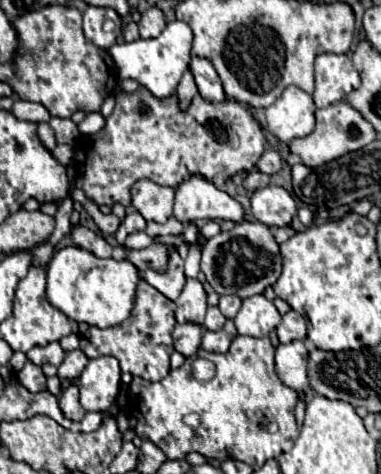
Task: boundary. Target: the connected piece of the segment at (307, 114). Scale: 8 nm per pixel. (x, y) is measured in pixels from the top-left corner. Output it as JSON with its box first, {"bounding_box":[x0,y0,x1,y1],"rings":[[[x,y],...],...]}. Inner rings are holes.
{"bounding_box":[266,85,316,143],"rings":[[[290,85],[284,93],[266,109],[266,121],[270,133],[274,133],[282,143],[306,137],[314,131],[314,111],[316,105],[312,95]]]}

